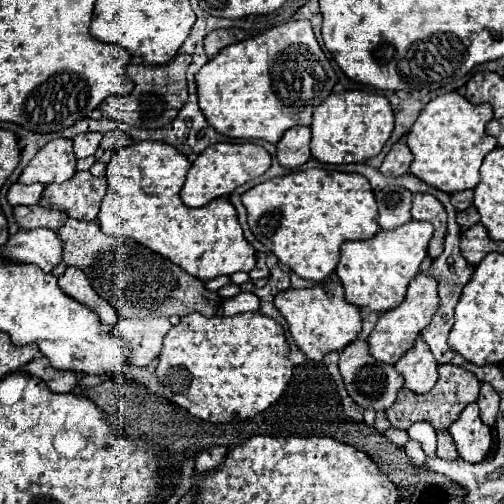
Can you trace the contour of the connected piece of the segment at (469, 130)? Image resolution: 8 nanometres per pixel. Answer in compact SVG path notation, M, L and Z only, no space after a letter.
M448 92L430 100L406 136L406 144L414 154L410 172L446 194L474 188L480 182L478 170L484 156L496 148L496 138L488 136L484 130L486 122L492 118L492 108L488 104L472 104L458 92Z

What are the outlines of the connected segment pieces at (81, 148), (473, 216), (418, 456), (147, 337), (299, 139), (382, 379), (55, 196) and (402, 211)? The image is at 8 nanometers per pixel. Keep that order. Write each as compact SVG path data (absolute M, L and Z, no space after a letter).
M80 134L74 138L74 154L76 158L86 158L86 156L94 156L98 150L98 144L102 140L102 134Z
M468 206L466 210L458 212L458 224L460 224L462 230L474 226L476 222L480 222L480 214L478 214L478 210L474 206Z
M408 440L406 442L406 454L408 454L408 458L418 466L418 464L424 464L424 460L426 460L426 454L424 454L424 450L422 450L422 446L416 442L416 440Z
M122 318L112 334L128 338L132 346L130 364L146 368L148 362L160 354L162 340L170 328L168 318Z
M296 126L290 128L278 142L278 162L280 166L294 170L310 160L310 128Z
M354 340L340 352L340 374L344 378L346 390L352 396L352 400L362 408L374 408L374 410L386 410L388 406L392 406L398 390L404 384L404 378L396 372L392 364L388 366L370 356L366 340Z
M76 172L70 180L66 180L64 184L50 184L46 186L46 190L40 196L40 206L44 208L56 208L66 212L70 218L76 220L86 220L86 222L94 222L98 216L98 208L102 204L102 198L106 196L106 178L96 178L90 172Z
M388 186L384 190L374 192L378 202L378 224L382 230L390 230L396 226L402 226L410 220L410 208L412 208L412 194L406 188L400 186Z

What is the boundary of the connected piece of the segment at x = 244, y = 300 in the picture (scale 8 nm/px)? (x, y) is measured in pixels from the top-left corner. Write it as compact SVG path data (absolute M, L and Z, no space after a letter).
M240 292L234 298L228 298L222 302L224 316L234 316L240 312L256 312L260 306L260 300L250 292Z

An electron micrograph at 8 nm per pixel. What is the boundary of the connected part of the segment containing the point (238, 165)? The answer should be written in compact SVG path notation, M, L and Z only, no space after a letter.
M220 142L220 144L212 144L194 160L194 164L192 164L192 168L186 176L186 184L180 192L180 198L188 208L206 206L210 200L228 196L238 186L246 184L248 180L254 180L254 178L262 176L270 168L270 160L272 160L270 154L260 144L254 144L254 142L244 142L244 144Z

